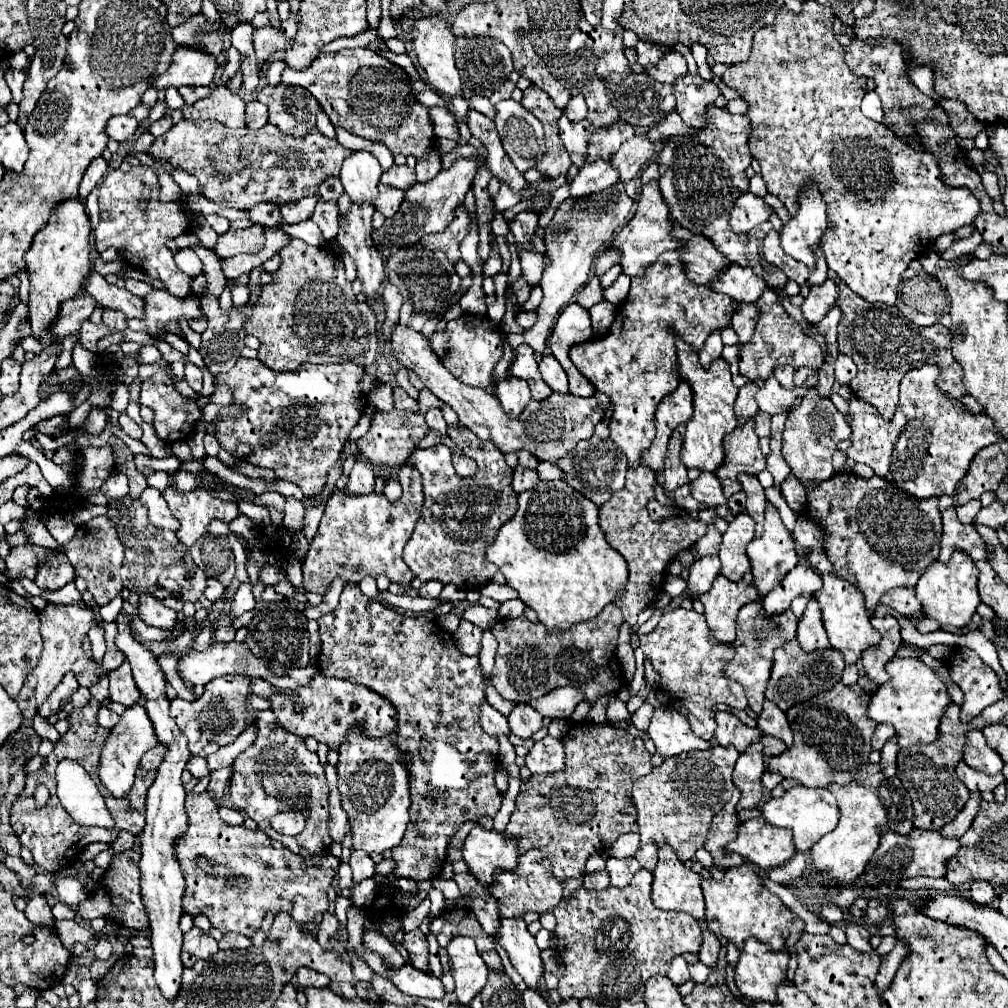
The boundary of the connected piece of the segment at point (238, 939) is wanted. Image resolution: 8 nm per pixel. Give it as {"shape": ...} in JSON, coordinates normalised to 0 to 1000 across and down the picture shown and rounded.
{"shape":[[[222,928],[222,932],[216,935],[216,939],[219,942],[244,941],[248,938],[250,938],[248,932],[242,928]]]}

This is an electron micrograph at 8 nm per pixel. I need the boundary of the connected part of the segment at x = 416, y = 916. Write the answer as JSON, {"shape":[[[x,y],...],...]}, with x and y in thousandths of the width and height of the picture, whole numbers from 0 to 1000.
{"shape":[[[423,890],[413,902],[409,902],[409,904],[405,904],[403,908],[401,908],[401,912],[399,912],[399,918],[397,918],[397,922],[403,926],[403,924],[407,924],[407,922],[413,922],[413,920],[417,920],[417,916],[419,916],[419,912],[427,906],[427,892]]]}

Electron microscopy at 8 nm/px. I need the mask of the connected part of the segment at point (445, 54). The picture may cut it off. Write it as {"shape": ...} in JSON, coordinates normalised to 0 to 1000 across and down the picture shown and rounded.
{"shape":[[[427,15],[417,19],[411,25],[409,31],[409,39],[411,39],[411,51],[415,55],[417,66],[423,70],[423,80],[425,84],[429,84],[435,92],[444,94],[444,96],[452,96],[458,94],[458,80],[456,80],[456,72],[450,64],[450,49],[452,49],[452,39],[446,31],[446,25],[442,19],[438,19],[437,15]]]}

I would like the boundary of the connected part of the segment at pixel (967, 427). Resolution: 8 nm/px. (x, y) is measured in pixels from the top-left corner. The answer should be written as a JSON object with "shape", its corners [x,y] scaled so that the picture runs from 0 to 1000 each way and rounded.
{"shape":[[[915,362],[913,366],[907,366],[897,372],[893,380],[893,398],[889,402],[889,410],[885,418],[877,418],[873,414],[871,406],[861,402],[859,398],[853,398],[853,394],[845,394],[843,400],[843,424],[845,424],[845,443],[839,447],[843,455],[859,459],[865,463],[869,473],[879,475],[881,479],[897,485],[899,489],[911,493],[911,495],[923,495],[923,493],[935,493],[935,491],[944,491],[948,489],[948,481],[958,473],[962,457],[966,451],[978,443],[994,436],[994,430],[988,426],[986,418],[980,412],[974,410],[962,410],[950,396],[944,396],[937,392],[931,386],[931,374],[933,374],[933,364],[929,362]]]}

